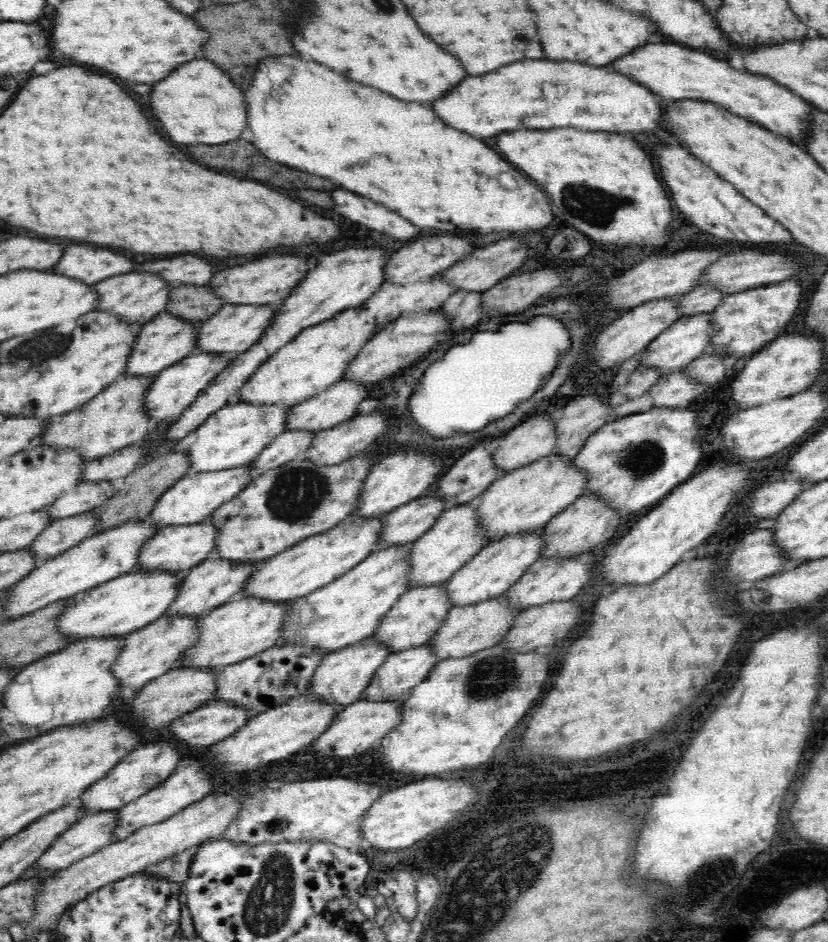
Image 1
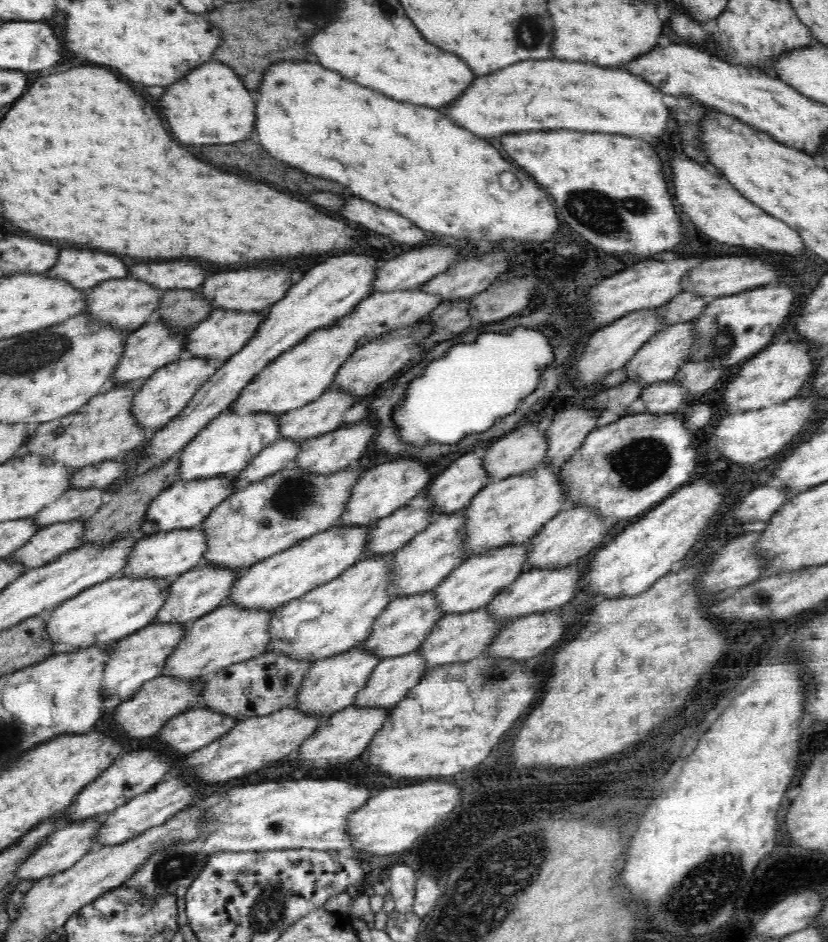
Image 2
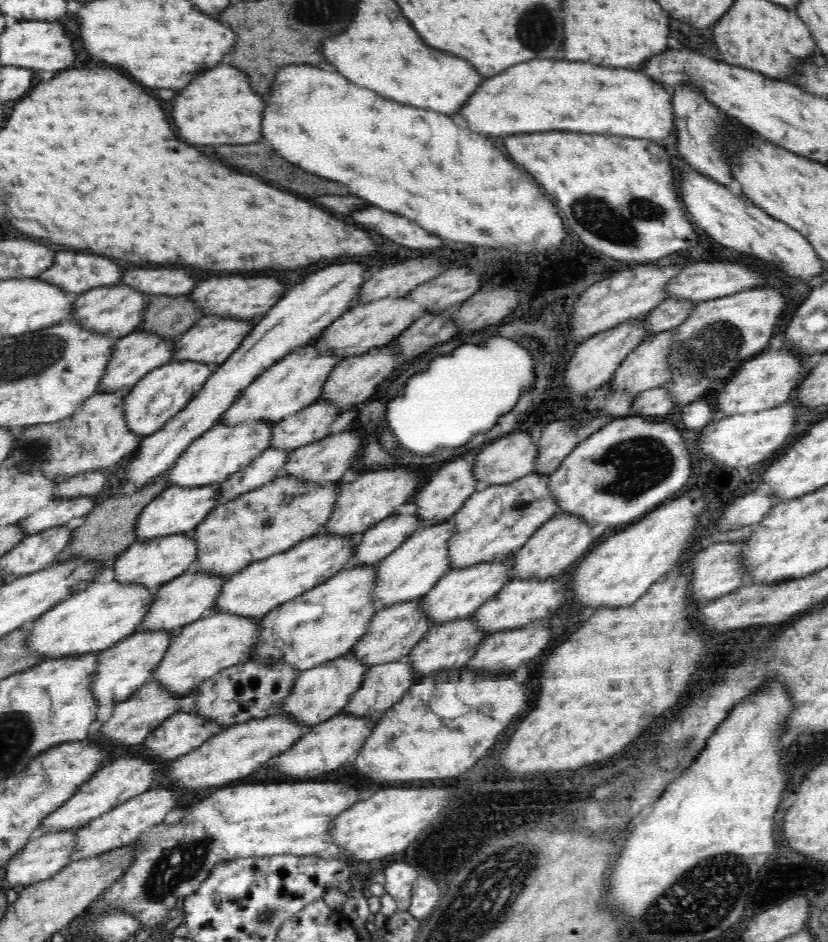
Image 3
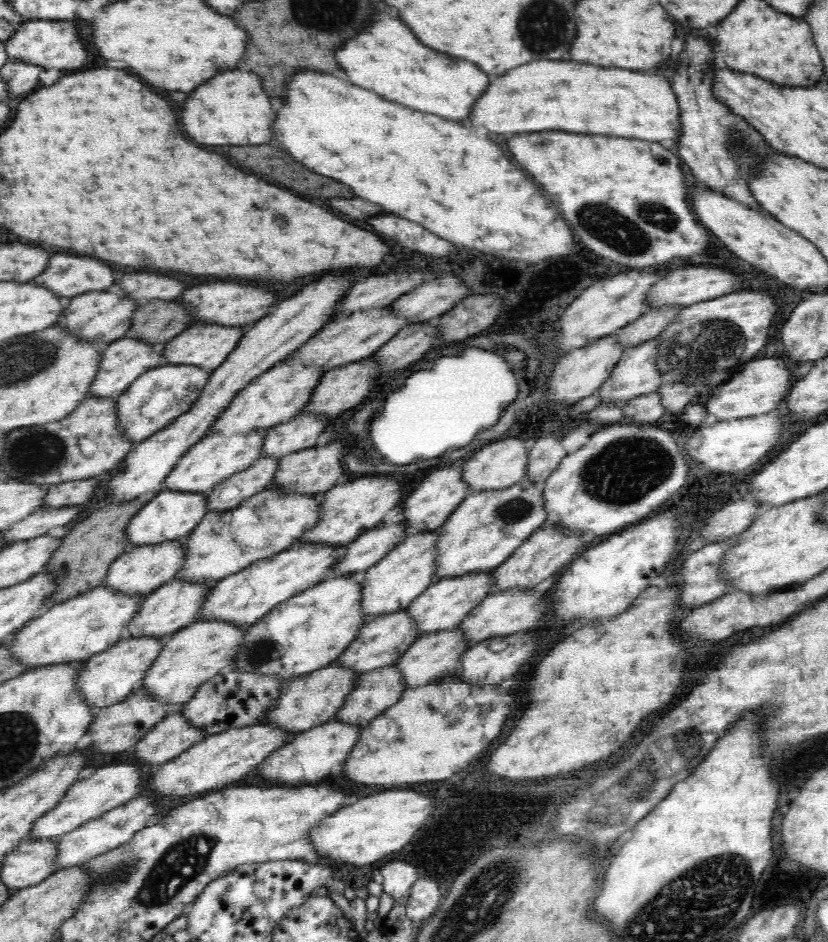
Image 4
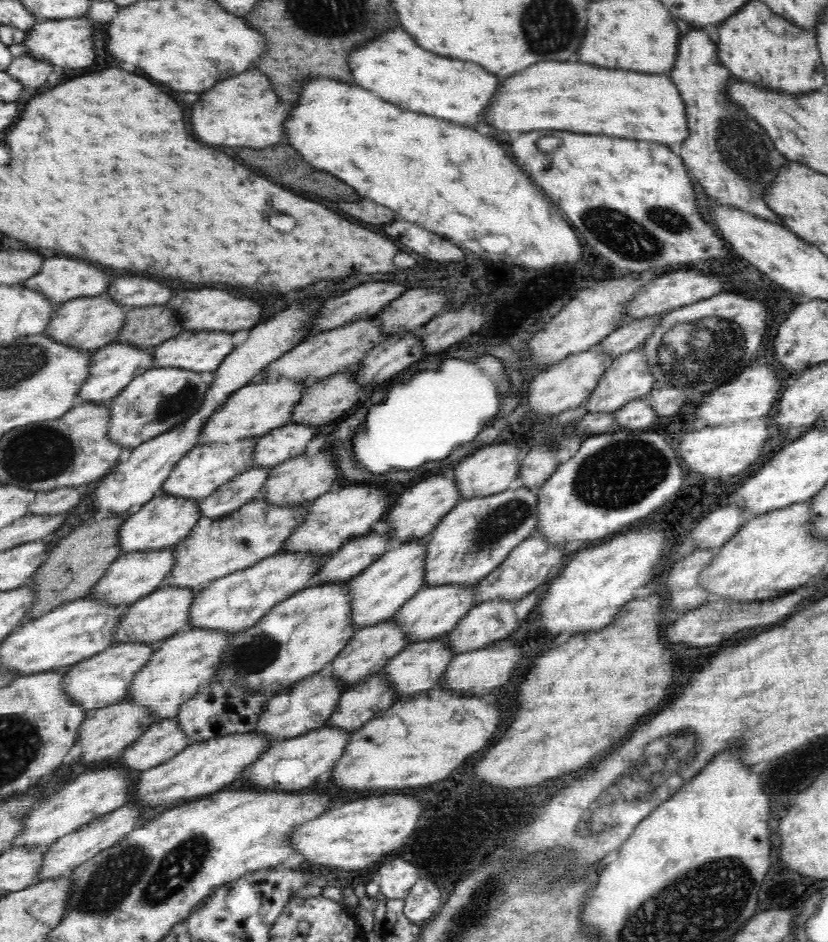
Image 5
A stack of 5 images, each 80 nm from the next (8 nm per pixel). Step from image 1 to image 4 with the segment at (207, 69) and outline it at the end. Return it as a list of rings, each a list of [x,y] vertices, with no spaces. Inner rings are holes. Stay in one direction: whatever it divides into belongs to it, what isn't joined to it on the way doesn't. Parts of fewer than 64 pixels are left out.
[[[234,70],[230,74],[218,74],[210,86],[202,86],[196,90],[190,100],[184,104],[182,122],[186,132],[202,144],[214,146],[260,146],[274,140],[274,122],[278,110],[272,106],[282,106],[269,95],[265,82],[254,71],[242,72]]]

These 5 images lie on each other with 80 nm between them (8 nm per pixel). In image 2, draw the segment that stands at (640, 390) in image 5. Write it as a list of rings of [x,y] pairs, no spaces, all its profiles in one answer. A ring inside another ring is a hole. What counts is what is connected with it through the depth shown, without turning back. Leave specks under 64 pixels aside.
[[[690,323],[677,324],[656,331],[624,364],[626,380],[621,384],[638,385],[638,389],[642,390],[647,386],[672,381],[679,366],[684,363],[687,347],[691,346],[690,337],[687,336],[688,331],[690,331]]]

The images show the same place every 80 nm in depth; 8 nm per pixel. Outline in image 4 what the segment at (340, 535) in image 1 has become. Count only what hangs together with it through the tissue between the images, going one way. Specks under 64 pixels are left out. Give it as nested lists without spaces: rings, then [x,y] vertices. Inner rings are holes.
[[[294,544],[270,558],[253,562],[244,570],[218,580],[207,590],[195,611],[196,621],[216,622],[235,626],[235,629],[253,626],[287,598],[292,598],[325,579],[328,568],[338,560],[343,551],[344,547],[332,549]]]

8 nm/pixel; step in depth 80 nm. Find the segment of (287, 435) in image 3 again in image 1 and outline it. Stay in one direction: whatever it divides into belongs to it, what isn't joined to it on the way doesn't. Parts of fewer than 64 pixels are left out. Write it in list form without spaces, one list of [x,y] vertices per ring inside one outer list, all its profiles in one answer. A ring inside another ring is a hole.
[[[340,380],[329,386],[324,393],[316,397],[309,398],[308,401],[301,405],[293,406],[286,411],[286,418],[284,418],[284,430],[286,431],[306,431],[307,434],[316,435],[323,430],[331,429],[345,420],[351,419],[355,416],[355,410],[367,396],[367,390],[350,381]]]

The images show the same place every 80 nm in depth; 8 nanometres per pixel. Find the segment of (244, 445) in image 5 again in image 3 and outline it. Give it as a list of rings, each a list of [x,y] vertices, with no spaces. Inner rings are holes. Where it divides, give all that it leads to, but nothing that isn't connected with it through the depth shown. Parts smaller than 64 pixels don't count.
[[[217,423],[186,449],[186,452],[166,474],[166,482],[182,489],[218,486],[231,474],[250,465],[255,458],[268,449],[271,437],[270,428],[271,426],[266,423],[236,426],[236,428],[229,428]]]

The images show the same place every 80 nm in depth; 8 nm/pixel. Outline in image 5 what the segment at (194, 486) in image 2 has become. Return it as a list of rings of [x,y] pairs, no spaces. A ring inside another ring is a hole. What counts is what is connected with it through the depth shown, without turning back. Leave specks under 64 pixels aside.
[[[164,494],[156,495],[150,502],[142,505],[138,511],[125,516],[118,526],[118,532],[116,532],[118,554],[126,556],[132,553],[147,553],[173,548],[189,535],[199,518],[196,502]]]

